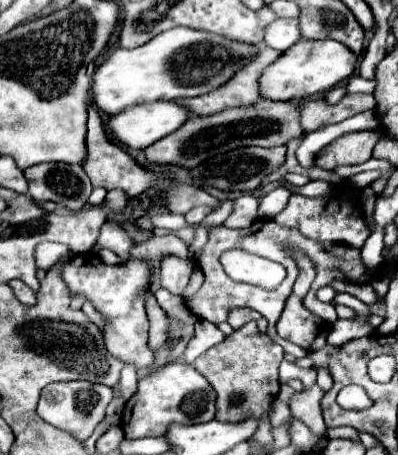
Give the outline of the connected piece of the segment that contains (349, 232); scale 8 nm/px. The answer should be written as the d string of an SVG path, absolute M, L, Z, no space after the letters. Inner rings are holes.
M339 184L333 188L333 194L321 196L321 198L307 198L301 194L291 194L287 206L273 218L279 226L301 230L307 238L317 238L321 242L337 242L337 244L349 244L353 248L361 248L363 242L369 238L371 230L363 218L361 210L361 190L353 188L349 184ZM337 192L351 192L351 194L337 194Z

